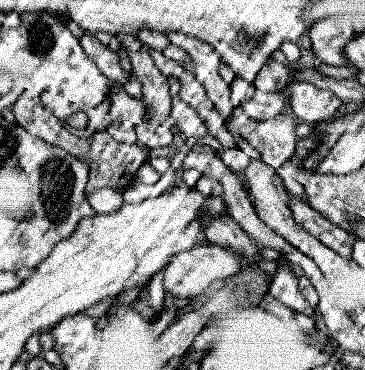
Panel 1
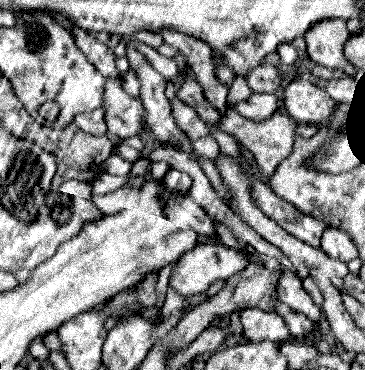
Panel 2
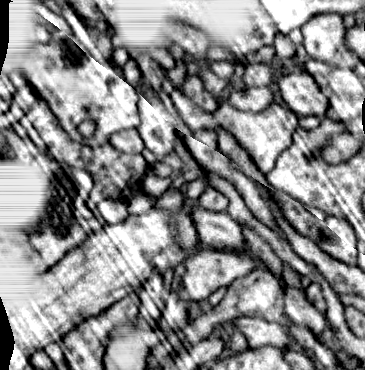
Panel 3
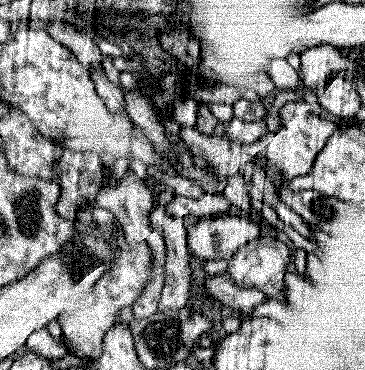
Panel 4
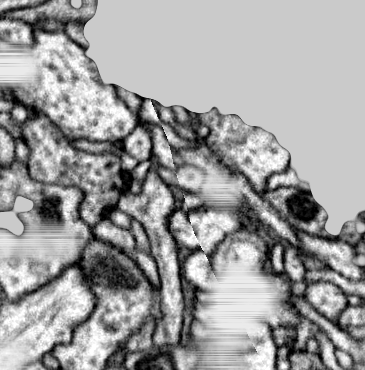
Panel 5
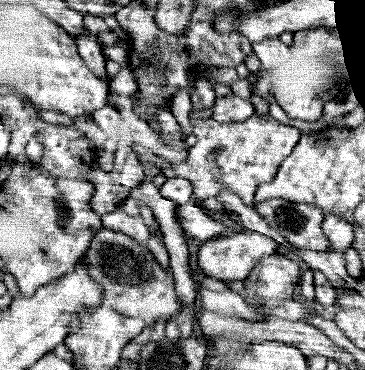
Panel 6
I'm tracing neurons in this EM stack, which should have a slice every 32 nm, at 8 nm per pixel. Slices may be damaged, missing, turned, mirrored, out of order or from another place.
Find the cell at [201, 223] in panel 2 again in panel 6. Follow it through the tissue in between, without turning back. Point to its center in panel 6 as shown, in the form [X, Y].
[189, 214]

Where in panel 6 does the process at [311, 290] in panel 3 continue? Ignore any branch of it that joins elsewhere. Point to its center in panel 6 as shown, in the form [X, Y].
[326, 293]

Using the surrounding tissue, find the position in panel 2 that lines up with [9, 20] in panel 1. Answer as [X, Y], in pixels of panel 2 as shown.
[6, 20]

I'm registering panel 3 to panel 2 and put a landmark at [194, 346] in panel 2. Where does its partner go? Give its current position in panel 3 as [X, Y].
[196, 354]

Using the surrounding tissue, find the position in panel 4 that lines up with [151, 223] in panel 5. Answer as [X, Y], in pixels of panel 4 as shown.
[128, 219]

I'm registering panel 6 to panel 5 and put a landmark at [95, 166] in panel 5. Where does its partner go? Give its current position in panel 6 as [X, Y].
[65, 140]

